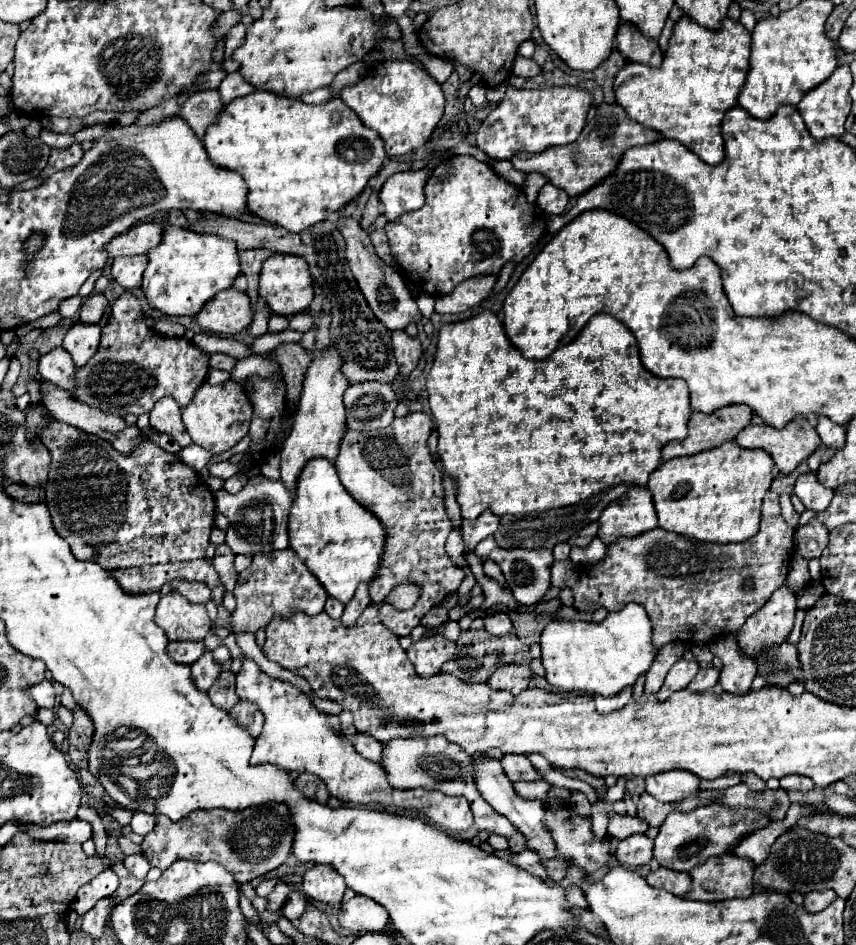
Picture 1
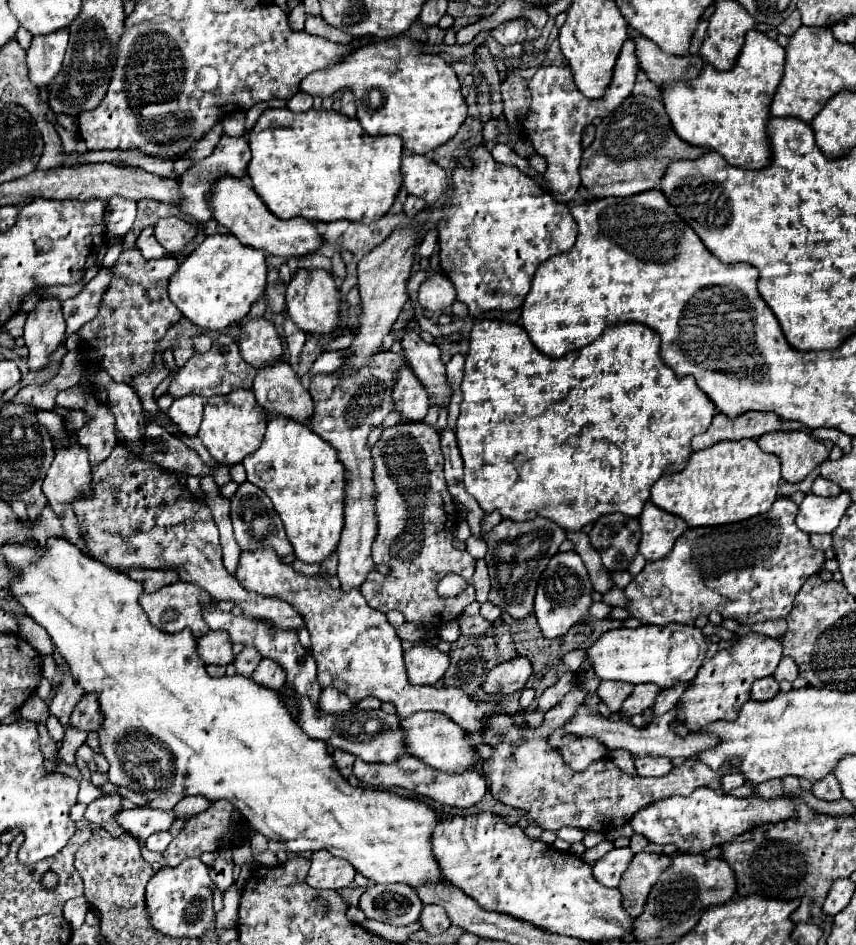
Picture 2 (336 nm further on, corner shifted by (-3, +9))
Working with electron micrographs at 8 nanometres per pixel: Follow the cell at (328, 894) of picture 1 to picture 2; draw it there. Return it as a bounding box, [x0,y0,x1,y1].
[307,851,355,889]

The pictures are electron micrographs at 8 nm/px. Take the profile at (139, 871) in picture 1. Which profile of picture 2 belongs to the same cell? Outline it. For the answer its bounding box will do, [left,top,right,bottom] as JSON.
[145,831,171,853]

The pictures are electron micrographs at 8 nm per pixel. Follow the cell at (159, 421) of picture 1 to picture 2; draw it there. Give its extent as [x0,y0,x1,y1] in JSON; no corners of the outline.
[167,395,203,437]

